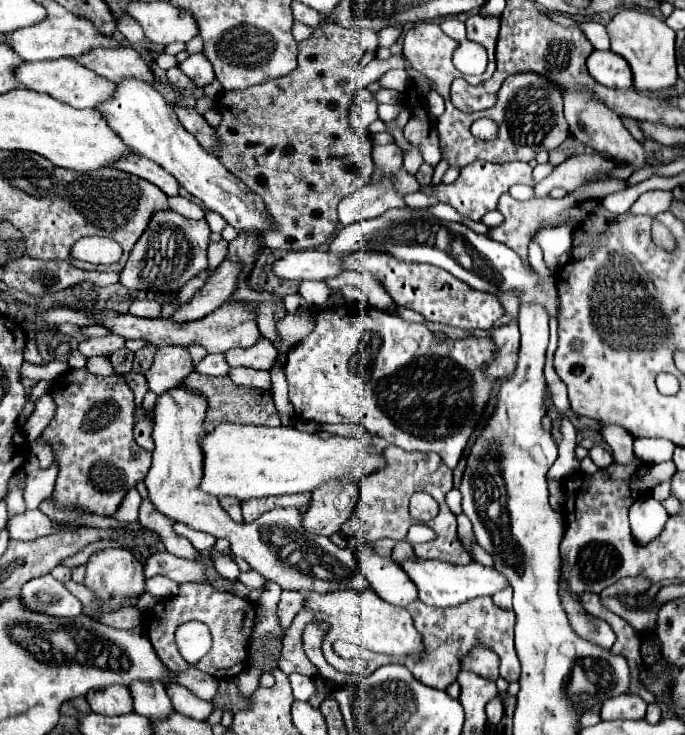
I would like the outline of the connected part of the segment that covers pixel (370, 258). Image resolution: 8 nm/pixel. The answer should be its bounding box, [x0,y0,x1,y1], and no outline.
[344,253,504,329]

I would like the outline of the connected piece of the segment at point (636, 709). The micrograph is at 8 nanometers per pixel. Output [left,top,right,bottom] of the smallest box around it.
[602,695,646,719]

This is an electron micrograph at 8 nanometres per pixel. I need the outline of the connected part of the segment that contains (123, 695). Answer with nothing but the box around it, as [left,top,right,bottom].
[86,685,134,717]

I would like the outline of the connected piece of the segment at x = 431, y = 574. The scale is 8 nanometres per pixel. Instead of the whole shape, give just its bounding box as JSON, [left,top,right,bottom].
[402,559,510,609]

